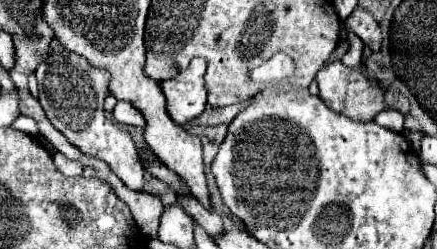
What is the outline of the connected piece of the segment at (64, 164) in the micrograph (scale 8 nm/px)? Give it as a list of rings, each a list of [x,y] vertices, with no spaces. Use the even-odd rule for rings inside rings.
[[[62,153],[54,155],[54,163],[64,175],[82,175],[82,171],[84,171],[84,165],[80,161],[70,161]]]

